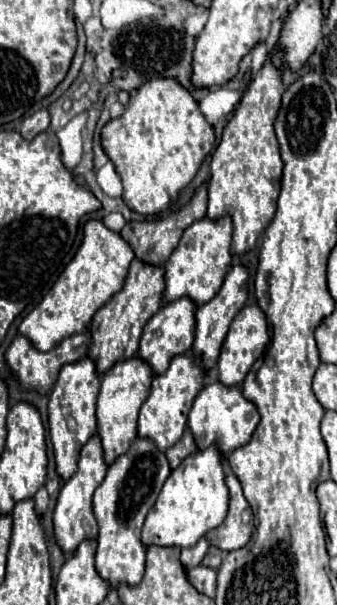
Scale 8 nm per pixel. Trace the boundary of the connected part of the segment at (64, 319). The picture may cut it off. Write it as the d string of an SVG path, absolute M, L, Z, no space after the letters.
M89 220L85 224L83 244L77 250L75 258L61 272L41 304L37 304L29 316L23 318L19 324L19 334L25 336L39 352L49 352L61 340L83 332L89 326L93 314L121 290L133 258L133 248L117 232L107 230L101 220Z

